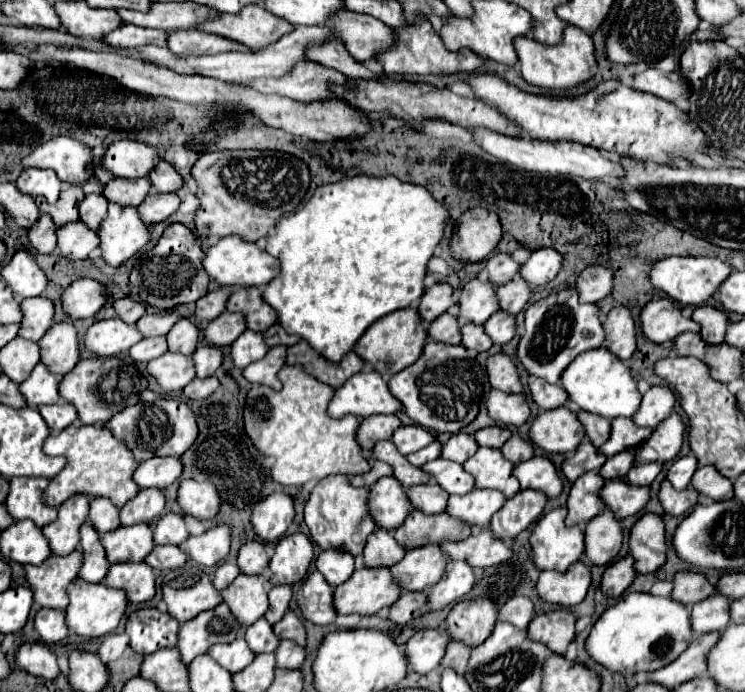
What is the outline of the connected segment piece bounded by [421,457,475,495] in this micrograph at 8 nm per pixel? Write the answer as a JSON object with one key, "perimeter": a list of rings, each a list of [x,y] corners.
{"perimeter":[[[435,459],[429,461],[425,465],[421,465],[423,471],[427,471],[433,481],[443,487],[443,491],[447,491],[449,495],[465,495],[473,489],[473,477],[457,463],[447,461],[447,459]]]}

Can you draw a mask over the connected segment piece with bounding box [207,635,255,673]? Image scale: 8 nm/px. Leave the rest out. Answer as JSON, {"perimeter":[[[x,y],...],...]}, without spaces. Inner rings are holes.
{"perimeter":[[[239,635],[237,639],[233,639],[231,643],[225,645],[213,645],[207,651],[221,667],[225,667],[229,673],[239,673],[241,669],[245,669],[253,659],[253,651],[249,651],[245,639]]]}

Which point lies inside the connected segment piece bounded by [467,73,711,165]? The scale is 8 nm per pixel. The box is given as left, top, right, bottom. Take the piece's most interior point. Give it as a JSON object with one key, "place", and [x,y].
{"place":[638,125]}

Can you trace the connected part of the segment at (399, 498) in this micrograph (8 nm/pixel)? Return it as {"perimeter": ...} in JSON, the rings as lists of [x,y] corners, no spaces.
{"perimeter":[[[393,477],[379,479],[373,487],[369,487],[367,507],[375,525],[387,531],[395,531],[411,511],[405,489]]]}

